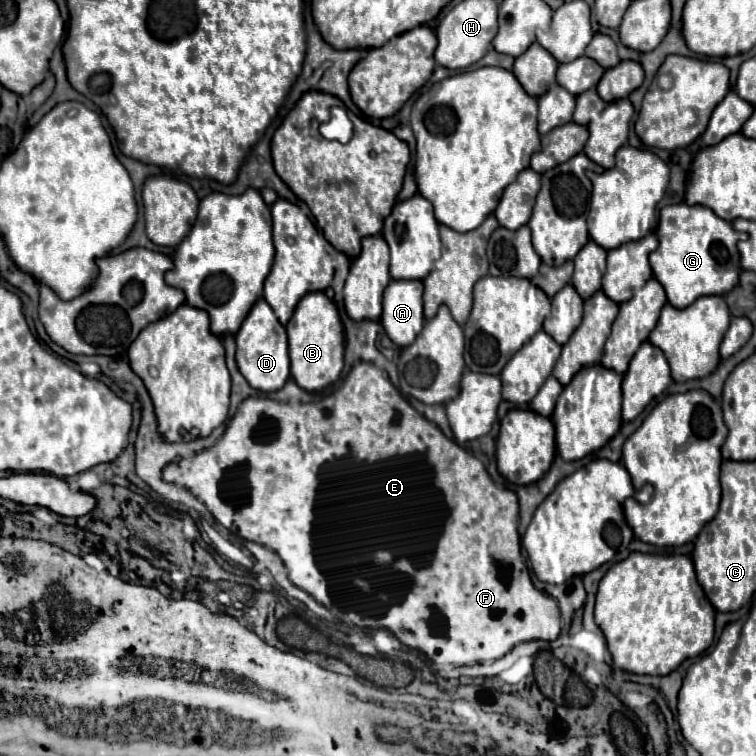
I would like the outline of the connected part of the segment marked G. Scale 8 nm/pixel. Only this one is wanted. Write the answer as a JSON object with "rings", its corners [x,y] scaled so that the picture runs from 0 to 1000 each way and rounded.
{"rings":[[[884,271],[873,276],[873,295],[868,303],[873,319],[870,329],[860,335],[860,353],[865,366],[876,372],[884,401],[902,409],[918,401],[923,393],[950,388],[958,390],[974,380],[979,364],[976,340],[976,308],[968,298],[952,290],[942,276],[931,271]]]}

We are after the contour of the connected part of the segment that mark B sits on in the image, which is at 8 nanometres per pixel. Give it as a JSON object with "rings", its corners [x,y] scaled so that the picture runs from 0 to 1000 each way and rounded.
{"rings":[[[426,385],[405,388],[378,430],[386,501],[405,517],[423,517],[450,501],[455,485],[455,433],[444,403]]]}

